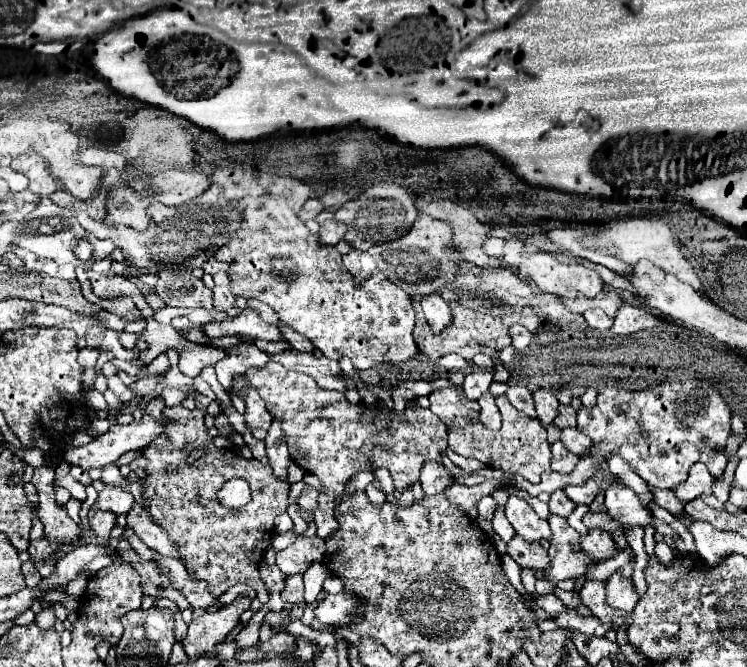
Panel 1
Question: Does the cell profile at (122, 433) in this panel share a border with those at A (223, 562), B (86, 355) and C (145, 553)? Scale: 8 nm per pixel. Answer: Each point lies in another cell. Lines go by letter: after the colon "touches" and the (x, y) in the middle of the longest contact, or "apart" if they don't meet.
A: touches (156, 437)
B: apart
C: apart

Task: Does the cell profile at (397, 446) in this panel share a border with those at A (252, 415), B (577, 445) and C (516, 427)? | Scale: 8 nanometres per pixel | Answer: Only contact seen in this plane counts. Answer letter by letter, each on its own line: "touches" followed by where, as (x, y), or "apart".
A: touches (263, 401)
B: apart
C: touches (443, 422)

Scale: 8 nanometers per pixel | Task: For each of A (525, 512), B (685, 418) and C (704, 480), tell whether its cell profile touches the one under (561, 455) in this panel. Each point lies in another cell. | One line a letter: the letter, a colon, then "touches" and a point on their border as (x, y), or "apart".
A: apart
B: touches (563, 473)
C: apart

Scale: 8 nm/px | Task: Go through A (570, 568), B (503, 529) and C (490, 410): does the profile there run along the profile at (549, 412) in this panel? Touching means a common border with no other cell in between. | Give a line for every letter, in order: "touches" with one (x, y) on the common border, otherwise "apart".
A: apart
B: apart
C: apart

